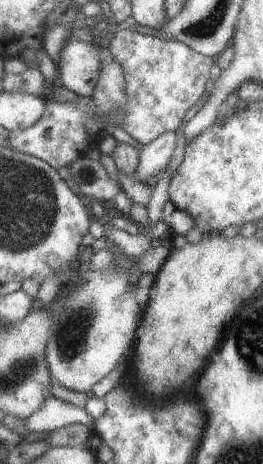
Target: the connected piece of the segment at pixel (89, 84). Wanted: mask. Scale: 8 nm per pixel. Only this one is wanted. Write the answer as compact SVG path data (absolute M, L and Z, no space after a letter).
M69 38L60 51L56 65L56 83L62 83L76 95L91 95L100 71L100 57L94 42Z

